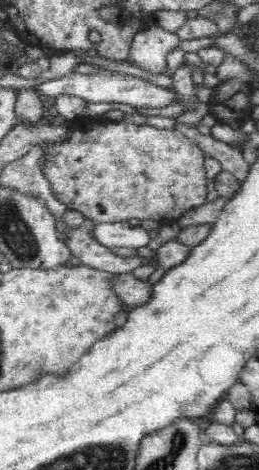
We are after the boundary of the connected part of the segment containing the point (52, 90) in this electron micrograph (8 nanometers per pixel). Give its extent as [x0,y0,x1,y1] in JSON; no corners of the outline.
[31,73,175,107]

